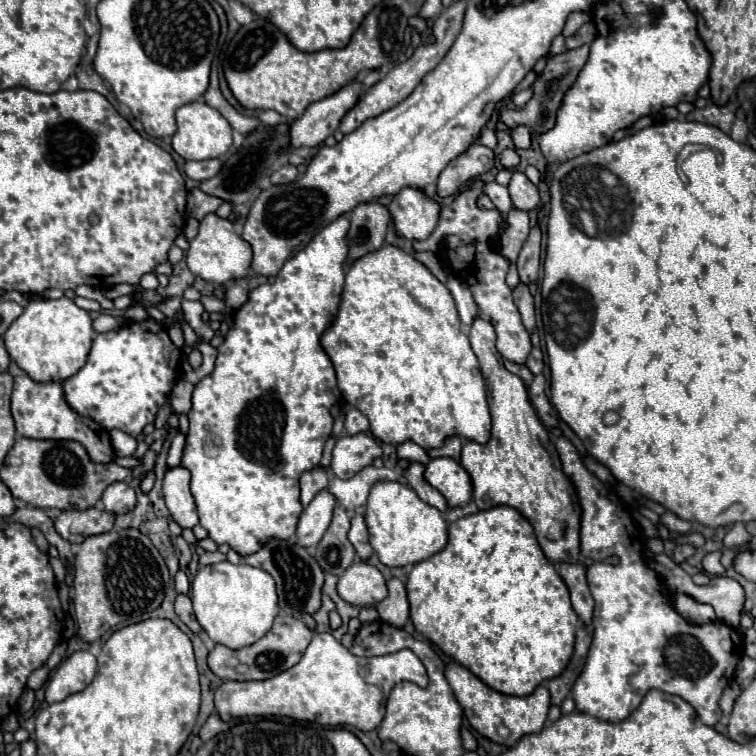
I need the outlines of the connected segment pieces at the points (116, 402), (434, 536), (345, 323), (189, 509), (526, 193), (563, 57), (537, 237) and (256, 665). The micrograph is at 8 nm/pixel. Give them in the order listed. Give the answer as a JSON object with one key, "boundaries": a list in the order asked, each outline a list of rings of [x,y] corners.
{"boundaries":[[[[150,317],[138,323],[126,323],[120,329],[96,335],[86,365],[76,375],[64,381],[64,395],[68,405],[72,405],[76,413],[94,419],[104,429],[120,429],[128,435],[140,435],[144,425],[152,423],[156,419],[158,409],[168,403],[168,397],[176,383],[178,363],[182,363],[182,349],[174,347],[164,323]]],[[[374,483],[368,495],[364,521],[368,525],[372,549],[376,551],[378,559],[388,567],[406,567],[420,563],[444,549],[448,541],[446,521],[442,513],[436,507],[420,501],[420,497],[408,485],[402,483]]],[[[386,245],[350,267],[336,321],[322,335],[322,347],[334,363],[341,398],[368,417],[378,441],[390,445],[414,441],[424,449],[438,449],[454,435],[482,445],[490,441],[492,423],[484,379],[468,337],[462,333],[452,295],[410,253]]],[[[182,465],[168,467],[164,475],[164,499],[170,515],[180,527],[194,527],[198,523],[196,503],[190,491],[190,473]]],[[[514,171],[512,181],[508,185],[508,191],[510,191],[512,203],[514,203],[516,209],[532,211],[532,209],[536,209],[540,205],[538,187],[522,171]]],[[[582,45],[578,49],[554,55],[552,59],[548,59],[544,71],[536,77],[534,85],[532,85],[532,99],[526,103],[526,107],[522,109],[504,109],[500,113],[500,119],[510,127],[518,127],[518,125],[526,125],[534,137],[540,133],[546,133],[548,129],[552,129],[552,125],[556,125],[556,113],[564,101],[564,93],[574,85],[576,75],[580,73],[580,69],[584,67],[584,61],[588,61],[588,45]]],[[[534,225],[530,229],[530,235],[518,257],[518,275],[520,275],[520,281],[524,281],[524,283],[530,283],[538,277],[540,245],[542,245],[542,231],[538,225]]],[[[280,613],[274,619],[272,629],[262,639],[258,639],[256,643],[252,643],[248,647],[242,647],[242,649],[236,649],[236,651],[228,649],[224,645],[216,645],[208,655],[208,667],[220,679],[232,679],[232,681],[270,679],[270,677],[282,673],[282,671],[294,667],[302,659],[306,647],[312,641],[312,635],[314,635],[314,631],[310,631],[304,621]]]]}

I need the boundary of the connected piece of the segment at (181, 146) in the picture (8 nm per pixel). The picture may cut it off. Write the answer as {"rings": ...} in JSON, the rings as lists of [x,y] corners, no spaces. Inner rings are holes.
{"rings":[[[194,101],[194,103],[180,107],[176,111],[176,125],[178,125],[178,131],[172,137],[172,147],[180,157],[184,157],[188,161],[220,157],[232,145],[232,127],[228,125],[228,121],[224,121],[224,117],[220,117],[220,113],[216,113],[216,109],[208,107],[202,101]]]}

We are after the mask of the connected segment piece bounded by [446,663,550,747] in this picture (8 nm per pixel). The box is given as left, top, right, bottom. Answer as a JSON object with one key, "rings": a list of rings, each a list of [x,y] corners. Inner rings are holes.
{"rings":[[[450,663],[446,667],[446,679],[454,691],[456,701],[460,703],[468,723],[484,737],[488,737],[490,741],[513,747],[514,743],[528,733],[538,733],[548,717],[548,709],[550,709],[550,693],[544,685],[540,685],[534,693],[526,695],[526,697],[512,697],[512,695],[504,695],[498,693],[494,689],[490,689],[488,685],[484,685],[474,673],[470,673],[466,667],[462,667],[460,663]]]}

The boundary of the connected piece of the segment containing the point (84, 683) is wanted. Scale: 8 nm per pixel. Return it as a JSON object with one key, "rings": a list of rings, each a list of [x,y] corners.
{"rings":[[[76,651],[64,659],[46,687],[46,701],[58,703],[72,693],[84,691],[96,675],[96,657],[88,651]]]}

